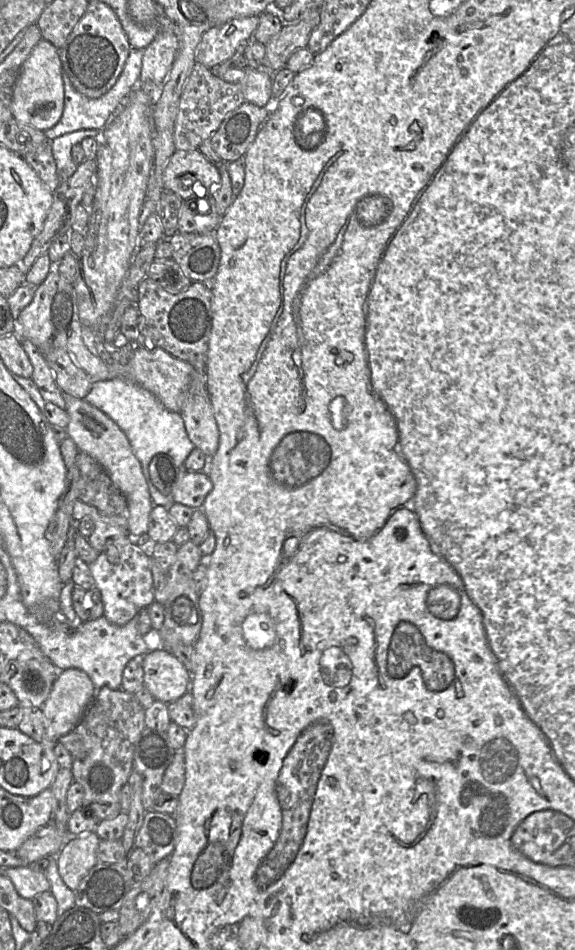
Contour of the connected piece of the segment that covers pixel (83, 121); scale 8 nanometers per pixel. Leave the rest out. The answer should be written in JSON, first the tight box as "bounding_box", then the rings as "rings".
{"bounding_box":[44,49,143,142],"rings":[[[131,49],[125,62],[124,68],[119,75],[115,85],[103,96],[91,99],[79,93],[72,85],[68,75],[62,70],[62,82],[64,88],[64,108],[59,122],[52,128],[45,130],[44,135],[51,142],[63,135],[80,130],[102,131],[105,126],[110,125],[124,109],[124,99],[140,84],[142,71],[143,50]]]}

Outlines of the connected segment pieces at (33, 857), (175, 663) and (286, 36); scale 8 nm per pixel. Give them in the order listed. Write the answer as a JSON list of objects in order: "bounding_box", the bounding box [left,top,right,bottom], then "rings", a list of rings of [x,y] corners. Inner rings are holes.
[{"bounding_box":[15,825,76,864],"rings":[[[46,825],[38,829],[15,852],[29,864],[58,853],[76,835],[69,831],[59,831],[55,825]]]},{"bounding_box":[143,649,191,704],"rings":[[[168,649],[147,652],[143,672],[143,685],[157,701],[168,704],[190,690],[191,673]]]},{"bounding_box":[263,9,321,73],"rings":[[[321,9],[304,12],[296,24],[284,25],[282,30],[266,44],[263,69],[275,73],[284,67],[289,57],[298,49],[305,48],[309,38],[321,19]]]}]

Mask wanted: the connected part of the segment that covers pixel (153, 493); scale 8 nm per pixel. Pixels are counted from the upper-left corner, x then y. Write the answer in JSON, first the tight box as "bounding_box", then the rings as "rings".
{"bounding_box":[84,378,195,506],"rings":[[[121,378],[93,383],[84,399],[112,419],[127,437],[134,455],[141,464],[153,504],[169,506],[173,502],[171,497],[162,494],[153,485],[148,467],[152,458],[160,453],[168,454],[177,466],[183,467],[195,446],[188,437],[181,415],[166,409],[151,392],[142,386]]]}

